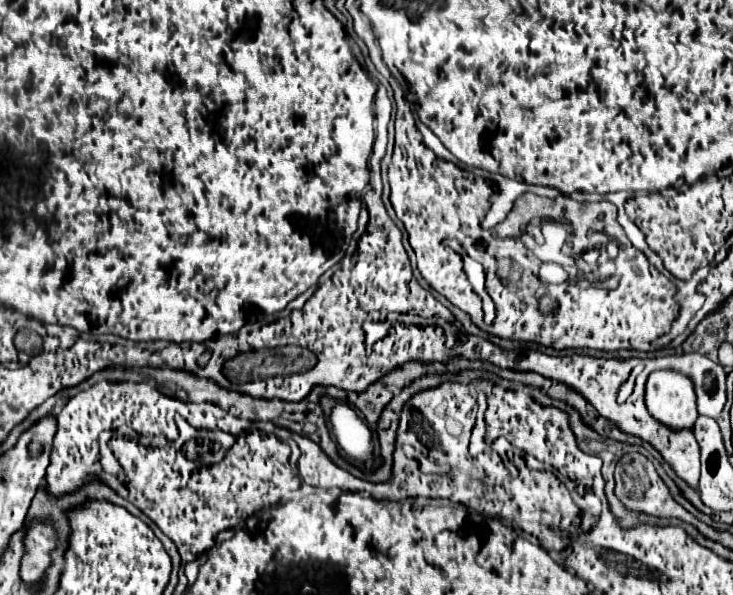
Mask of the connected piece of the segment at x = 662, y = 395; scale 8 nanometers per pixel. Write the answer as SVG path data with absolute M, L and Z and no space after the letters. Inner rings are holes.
M654 371L646 381L646 409L668 429L692 429L698 419L692 381L676 371Z

